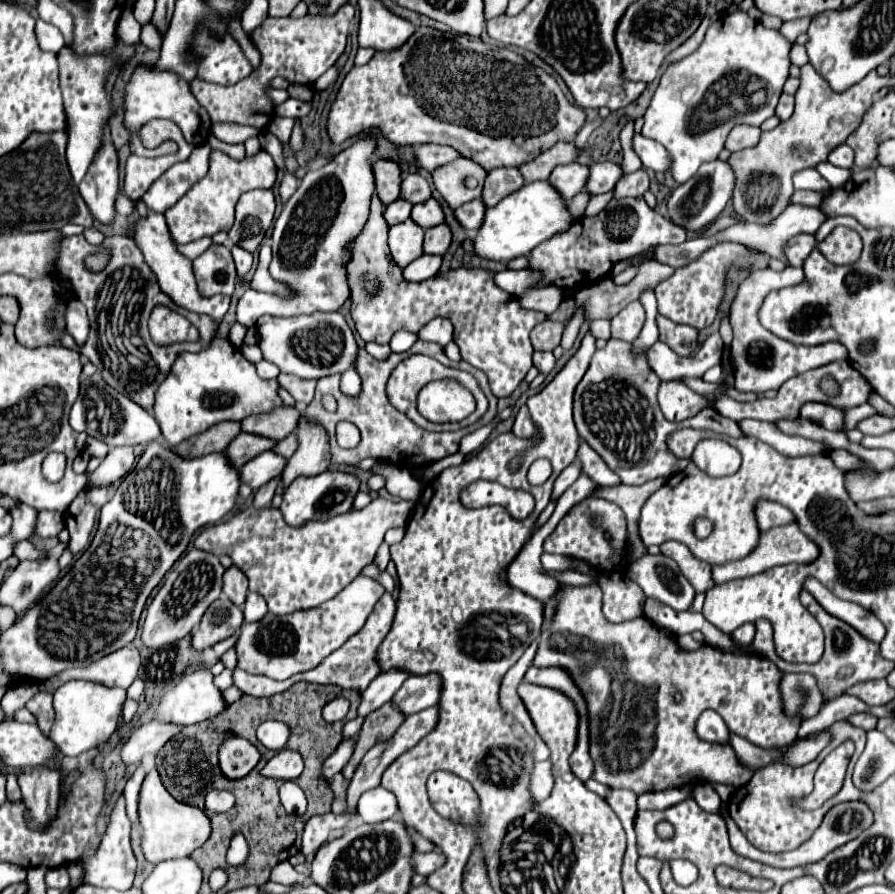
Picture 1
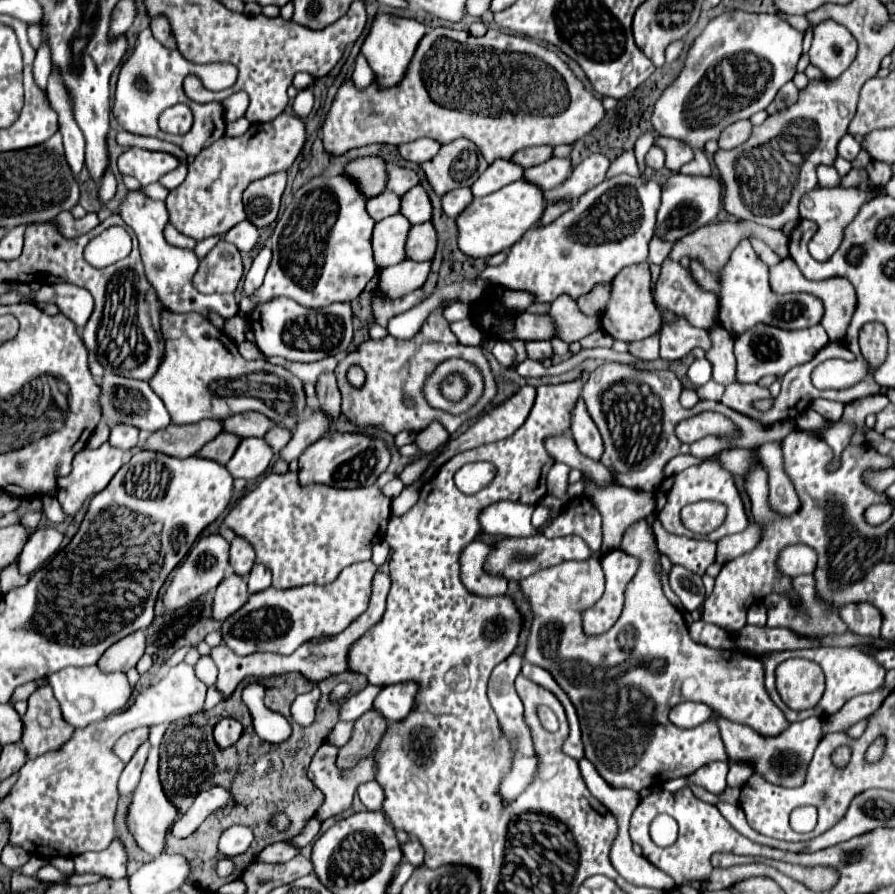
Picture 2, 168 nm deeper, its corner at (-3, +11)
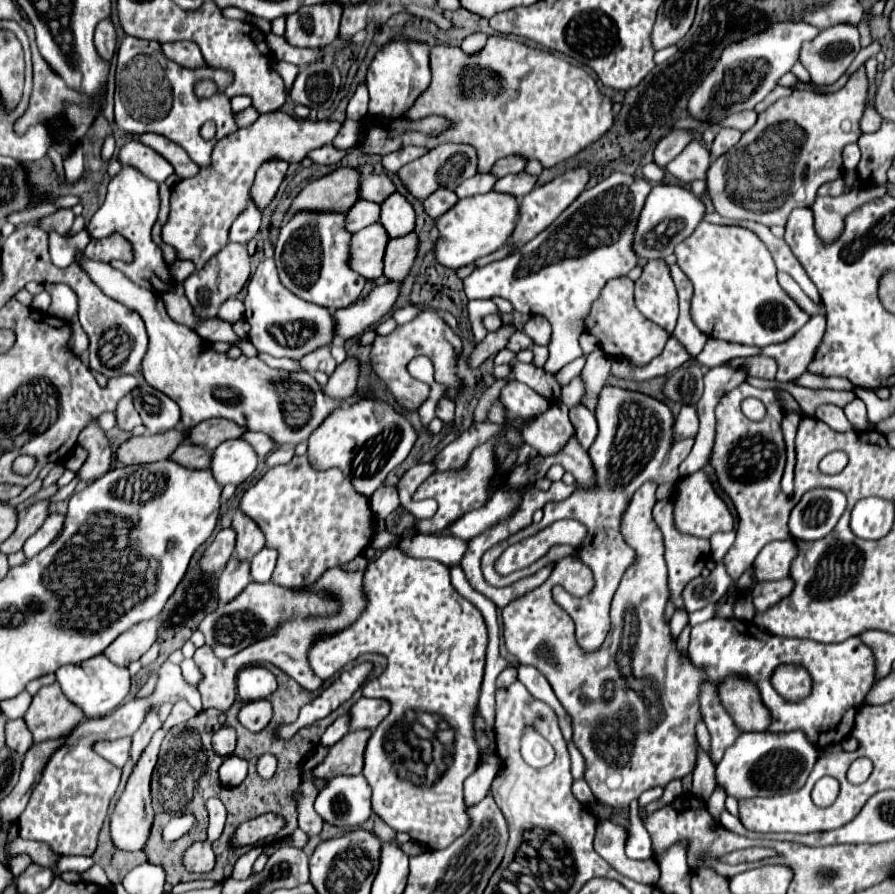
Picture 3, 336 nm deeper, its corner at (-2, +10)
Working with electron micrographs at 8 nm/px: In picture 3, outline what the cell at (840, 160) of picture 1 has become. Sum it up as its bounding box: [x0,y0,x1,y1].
[843,143,861,171]

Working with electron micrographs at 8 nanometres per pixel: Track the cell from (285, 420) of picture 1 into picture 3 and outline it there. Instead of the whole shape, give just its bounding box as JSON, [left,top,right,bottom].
[189,419,249,451]

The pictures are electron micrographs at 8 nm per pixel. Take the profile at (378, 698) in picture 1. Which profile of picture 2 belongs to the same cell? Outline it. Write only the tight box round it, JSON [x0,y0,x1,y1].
[340,686,382,722]

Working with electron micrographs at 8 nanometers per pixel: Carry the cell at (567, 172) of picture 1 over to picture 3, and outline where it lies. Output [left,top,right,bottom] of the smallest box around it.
[493,171,537,199]

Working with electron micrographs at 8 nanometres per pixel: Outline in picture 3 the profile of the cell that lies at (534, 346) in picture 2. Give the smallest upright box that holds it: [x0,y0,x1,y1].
[507,331,533,351]

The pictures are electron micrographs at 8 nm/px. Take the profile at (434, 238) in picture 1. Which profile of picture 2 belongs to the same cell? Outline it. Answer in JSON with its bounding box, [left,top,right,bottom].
[406,222,436,262]

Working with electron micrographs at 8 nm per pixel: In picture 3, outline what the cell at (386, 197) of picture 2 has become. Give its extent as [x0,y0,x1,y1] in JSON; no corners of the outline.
[345,199,381,233]

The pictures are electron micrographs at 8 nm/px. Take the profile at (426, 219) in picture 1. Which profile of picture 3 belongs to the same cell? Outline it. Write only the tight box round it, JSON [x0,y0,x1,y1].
[381,193,415,237]

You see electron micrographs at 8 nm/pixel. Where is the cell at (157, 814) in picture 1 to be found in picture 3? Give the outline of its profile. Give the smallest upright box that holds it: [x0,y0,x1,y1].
[111,733,163,851]

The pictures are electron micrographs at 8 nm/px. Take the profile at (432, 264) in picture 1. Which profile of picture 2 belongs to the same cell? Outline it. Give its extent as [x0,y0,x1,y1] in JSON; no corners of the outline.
[378,260,430,298]

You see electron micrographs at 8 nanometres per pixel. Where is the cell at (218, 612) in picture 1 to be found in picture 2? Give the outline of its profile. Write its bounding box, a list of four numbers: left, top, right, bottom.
[212,572,248,620]

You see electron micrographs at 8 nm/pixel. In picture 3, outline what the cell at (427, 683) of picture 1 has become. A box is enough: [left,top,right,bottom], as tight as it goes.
[351,697,389,729]

